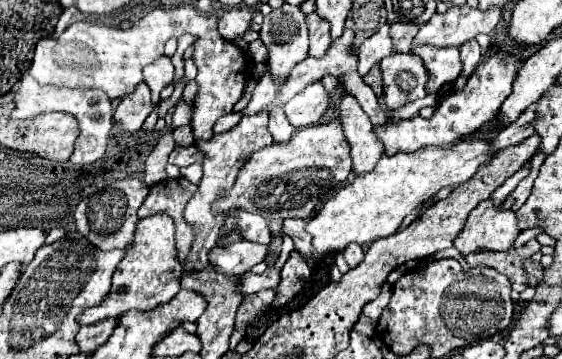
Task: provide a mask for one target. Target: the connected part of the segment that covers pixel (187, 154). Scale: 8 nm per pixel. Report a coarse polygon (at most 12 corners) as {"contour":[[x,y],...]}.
{"contour":[[197,146],[175,148],[169,162],[189,166],[203,162],[203,152]]}

